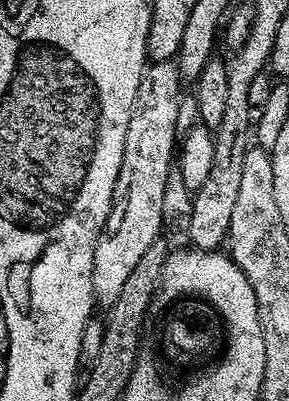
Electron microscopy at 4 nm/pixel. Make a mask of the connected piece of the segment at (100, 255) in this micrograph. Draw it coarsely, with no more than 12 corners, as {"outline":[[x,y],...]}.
{"outline":[[150,63],[127,122],[93,295],[119,298],[162,235],[183,81]]}

